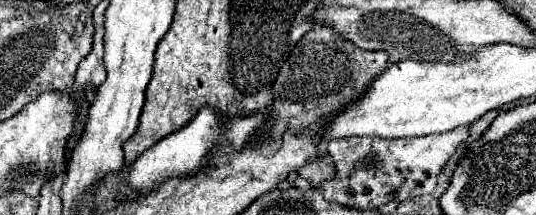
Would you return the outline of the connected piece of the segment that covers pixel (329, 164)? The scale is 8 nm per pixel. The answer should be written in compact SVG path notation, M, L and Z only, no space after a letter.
M323 154L321 158L305 164L301 170L297 170L297 174L301 178L305 178L307 182L311 182L313 186L319 186L325 180L331 180L335 176L335 164L329 158L329 154Z

